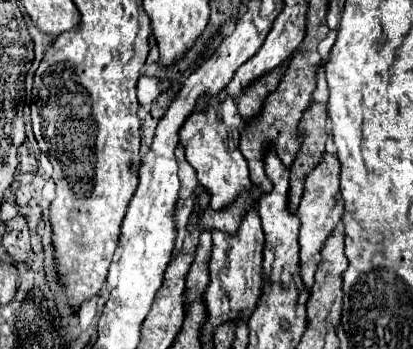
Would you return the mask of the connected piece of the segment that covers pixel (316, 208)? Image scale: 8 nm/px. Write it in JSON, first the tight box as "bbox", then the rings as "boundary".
{"bbox":[296,154,344,290],"boundary":[[[324,154],[324,160],[306,178],[304,194],[302,194],[298,212],[296,212],[302,222],[302,226],[300,226],[300,262],[302,262],[302,280],[308,290],[314,284],[314,272],[322,260],[320,250],[322,250],[326,238],[338,226],[342,210],[344,210],[344,200],[340,194],[340,162],[332,154]]]}

